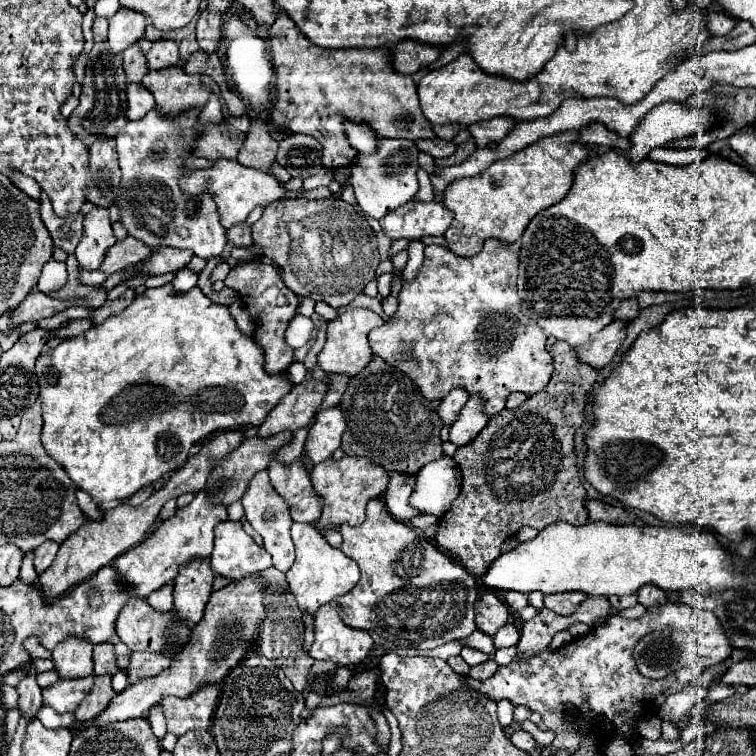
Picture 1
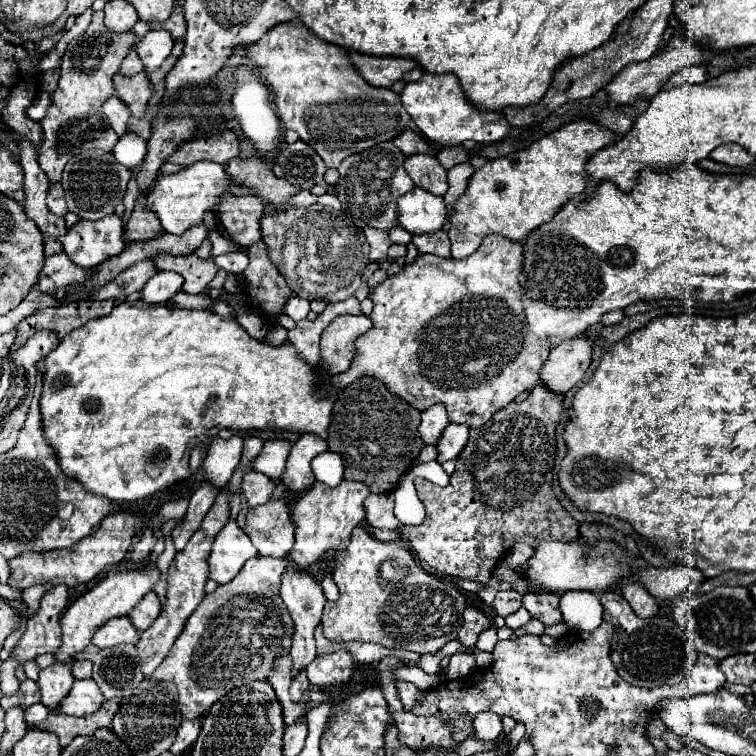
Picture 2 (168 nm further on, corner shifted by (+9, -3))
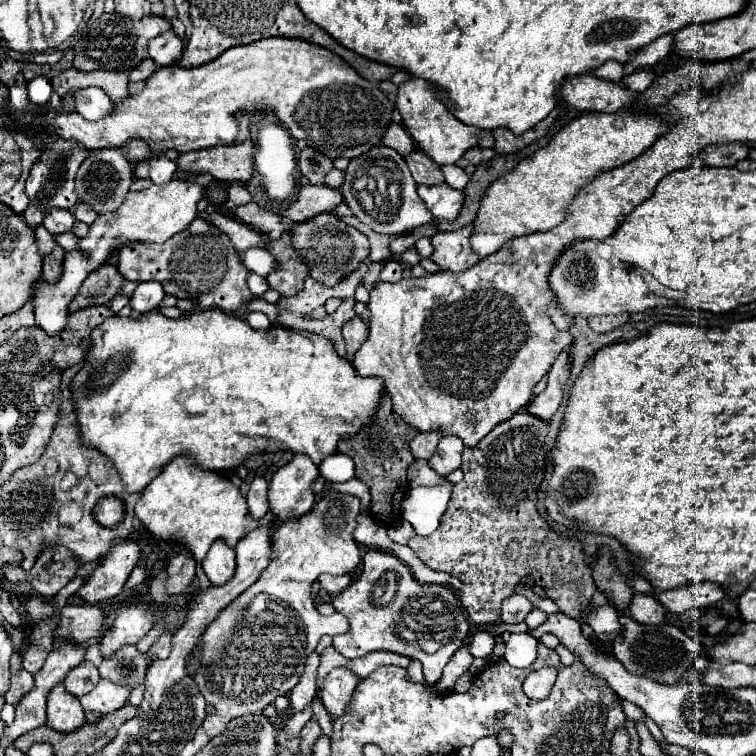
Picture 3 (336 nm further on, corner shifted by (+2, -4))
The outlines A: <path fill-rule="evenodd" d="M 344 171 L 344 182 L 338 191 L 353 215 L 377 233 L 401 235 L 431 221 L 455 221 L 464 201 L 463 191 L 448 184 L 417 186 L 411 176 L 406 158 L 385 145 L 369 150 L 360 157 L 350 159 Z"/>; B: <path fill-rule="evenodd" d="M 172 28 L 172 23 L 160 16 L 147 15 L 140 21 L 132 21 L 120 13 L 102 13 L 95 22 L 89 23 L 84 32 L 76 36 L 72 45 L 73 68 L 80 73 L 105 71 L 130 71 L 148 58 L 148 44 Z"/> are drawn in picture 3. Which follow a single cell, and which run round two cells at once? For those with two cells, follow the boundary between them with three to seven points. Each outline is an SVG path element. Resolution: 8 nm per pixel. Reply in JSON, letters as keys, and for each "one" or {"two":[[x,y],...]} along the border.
{"A":{"two":[[418,186],[416,193],[433,220]]},"B":"one"}

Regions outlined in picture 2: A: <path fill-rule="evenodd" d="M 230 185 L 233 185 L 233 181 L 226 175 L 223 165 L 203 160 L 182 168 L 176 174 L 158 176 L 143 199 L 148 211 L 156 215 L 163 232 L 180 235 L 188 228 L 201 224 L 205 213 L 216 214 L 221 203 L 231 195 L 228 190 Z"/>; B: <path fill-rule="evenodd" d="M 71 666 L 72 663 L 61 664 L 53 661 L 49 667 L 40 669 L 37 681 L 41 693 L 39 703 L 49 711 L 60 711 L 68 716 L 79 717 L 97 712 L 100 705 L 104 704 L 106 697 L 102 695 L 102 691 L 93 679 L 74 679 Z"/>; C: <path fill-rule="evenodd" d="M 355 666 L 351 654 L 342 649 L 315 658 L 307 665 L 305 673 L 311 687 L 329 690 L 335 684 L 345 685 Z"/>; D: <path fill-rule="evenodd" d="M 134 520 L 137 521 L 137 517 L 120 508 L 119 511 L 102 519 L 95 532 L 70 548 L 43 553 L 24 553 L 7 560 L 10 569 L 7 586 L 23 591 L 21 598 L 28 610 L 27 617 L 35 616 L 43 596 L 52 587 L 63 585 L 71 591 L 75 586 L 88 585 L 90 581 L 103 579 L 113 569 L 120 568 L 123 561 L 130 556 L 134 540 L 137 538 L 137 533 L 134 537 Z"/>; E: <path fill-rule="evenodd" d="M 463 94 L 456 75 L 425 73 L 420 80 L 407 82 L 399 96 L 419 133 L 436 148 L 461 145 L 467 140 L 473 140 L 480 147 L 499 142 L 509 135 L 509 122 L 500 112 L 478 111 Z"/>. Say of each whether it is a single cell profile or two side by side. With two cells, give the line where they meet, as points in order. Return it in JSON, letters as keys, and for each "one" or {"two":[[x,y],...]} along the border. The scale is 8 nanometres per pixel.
{"A":"one","B":{"two":[[75,679],[69,691],[56,708],[57,710]]},"C":"one","D":{"two":[[53,586],[48,582],[29,585],[22,590]]},"E":"one"}

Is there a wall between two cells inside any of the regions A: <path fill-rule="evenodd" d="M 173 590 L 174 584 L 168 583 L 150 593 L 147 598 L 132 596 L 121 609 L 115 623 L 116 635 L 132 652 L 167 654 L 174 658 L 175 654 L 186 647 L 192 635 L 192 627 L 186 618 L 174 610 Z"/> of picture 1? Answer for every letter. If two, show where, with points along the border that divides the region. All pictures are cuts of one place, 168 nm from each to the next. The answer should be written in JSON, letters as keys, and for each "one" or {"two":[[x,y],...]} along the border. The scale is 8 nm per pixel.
{"A":{"two":[[146,598],[159,611],[173,610]]}}

